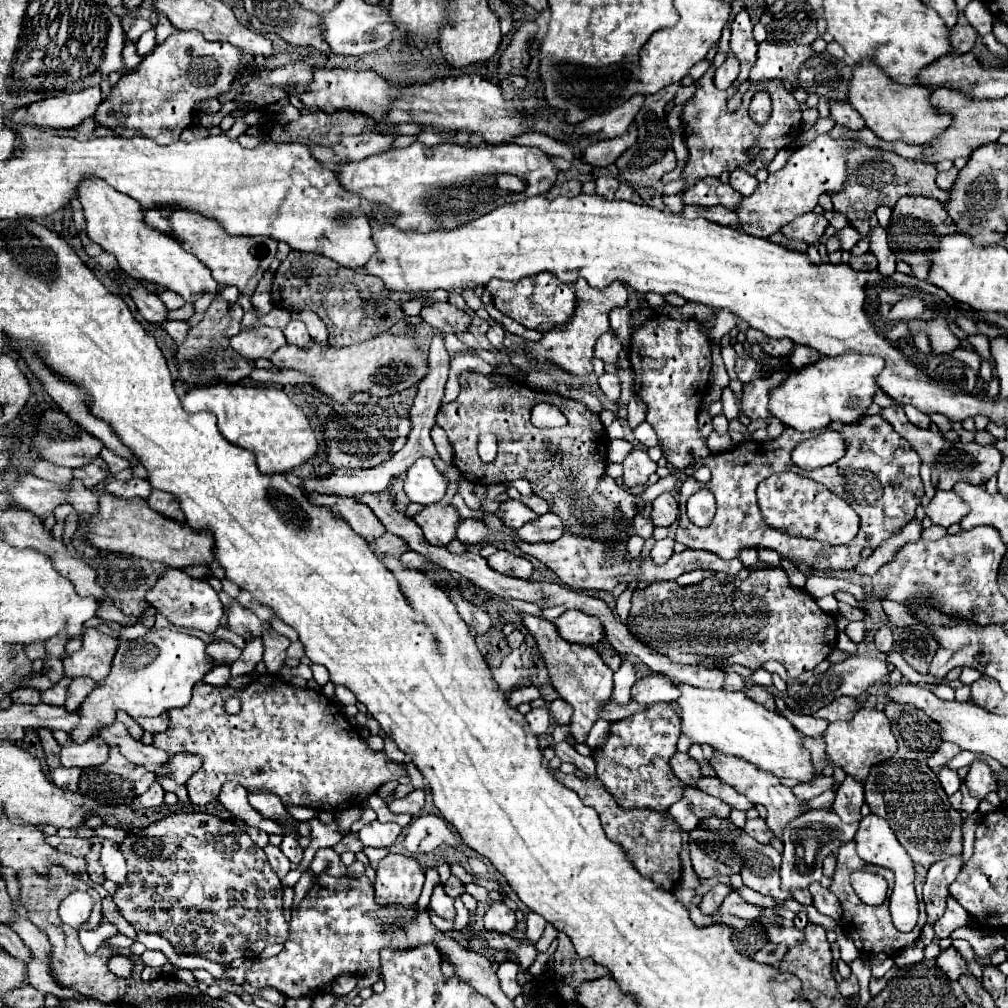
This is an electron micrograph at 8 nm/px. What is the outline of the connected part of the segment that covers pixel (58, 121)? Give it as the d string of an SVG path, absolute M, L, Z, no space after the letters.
M99 86L73 92L51 96L41 102L35 102L27 108L23 124L37 124L37 126L51 126L51 128L77 128L83 124L85 118L93 116L97 106L101 104L101 90Z

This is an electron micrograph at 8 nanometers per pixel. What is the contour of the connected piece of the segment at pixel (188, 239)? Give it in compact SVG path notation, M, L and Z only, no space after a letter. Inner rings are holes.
M177 210L171 214L169 224L179 238L179 242L195 254L213 274L213 278L221 284L237 286L241 294L251 296L261 276L267 272L271 262L277 254L277 242L271 238L255 238L255 236L231 236L225 232L225 228L211 218L199 216L195 212Z

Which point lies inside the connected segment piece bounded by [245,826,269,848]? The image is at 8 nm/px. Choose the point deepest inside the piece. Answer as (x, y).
(260, 838)

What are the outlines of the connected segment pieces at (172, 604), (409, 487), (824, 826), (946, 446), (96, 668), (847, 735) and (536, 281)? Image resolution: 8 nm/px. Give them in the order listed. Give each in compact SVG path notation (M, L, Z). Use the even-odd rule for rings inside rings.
M169 568L163 574L163 578L159 578L155 588L149 590L147 602L151 602L153 608L161 612L173 626L197 628L207 634L213 634L219 628L219 620L223 616L223 604L217 592L205 580L195 580L187 576L183 570L175 570L175 568Z
M419 458L411 470L405 472L405 494L417 504L435 504L445 496L447 480L437 472L431 458Z
M807 810L801 816L793 818L781 836L785 846L783 864L781 864L781 884L785 890L807 888L811 882L819 882L823 876L823 860L831 852L835 852L841 844L853 840L857 832L857 824L845 824L837 814L829 810Z
M891 404L889 408L881 408L879 412L903 438L907 438L907 442L911 442L911 446L917 450L919 458L923 462L927 462L929 466L935 466L937 462L937 468L939 468L939 486L937 488L943 488L943 490L951 490L957 482L971 482L971 484L981 484L985 480L989 480L993 474L999 472L999 466L1001 466L1001 452L995 448L995 446L981 446L977 442L969 442L969 444L961 444L961 442L949 442L943 438L941 432L931 432L931 430L921 430L917 426L913 426L909 422L909 418L905 416L903 412L903 406L901 404Z
M87 628L83 634L83 646L79 652L63 660L65 676L77 678L87 676L95 682L103 682L111 670L113 656L117 652L119 640L99 632L97 628Z
M861 708L849 722L831 722L823 732L823 740L827 746L825 750L829 760L845 774L853 776L857 782L865 782L871 766L891 758L897 752L897 740L891 734L891 720L885 716L885 712L879 712L877 708Z
M541 272L535 276L527 276L515 282L507 282L507 280L491 280L485 286L491 294L493 294L493 304L509 318L517 320L519 324L531 328L531 330L539 330L545 332L557 324L563 324L569 320L569 316L575 310L575 292L569 284L559 282L559 278L555 278L549 272Z

